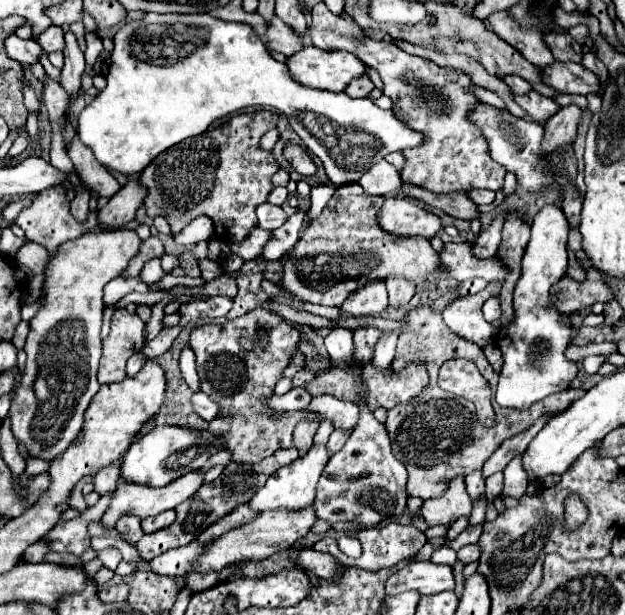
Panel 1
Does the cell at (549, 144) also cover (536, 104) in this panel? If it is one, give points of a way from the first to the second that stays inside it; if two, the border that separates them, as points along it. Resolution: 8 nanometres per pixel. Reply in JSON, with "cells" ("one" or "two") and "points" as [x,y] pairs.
{"cells":"two","points":[[542,126],[550,118],[553,118],[554,114],[557,114],[558,110],[561,110],[563,107]]}

